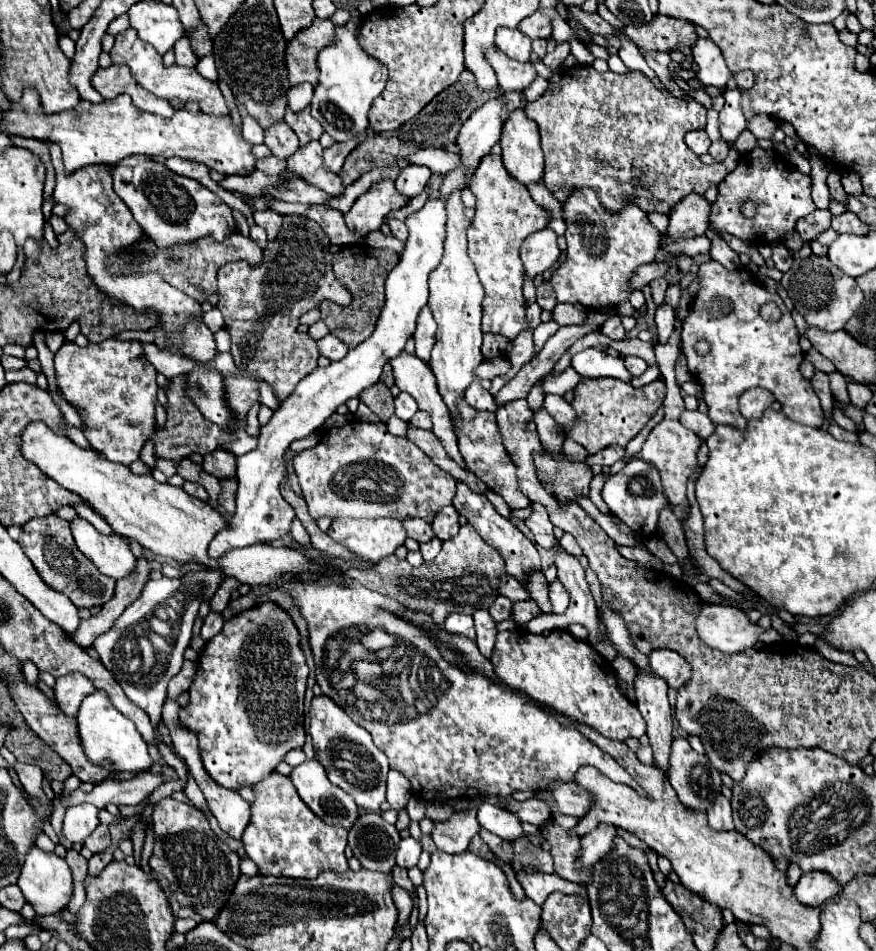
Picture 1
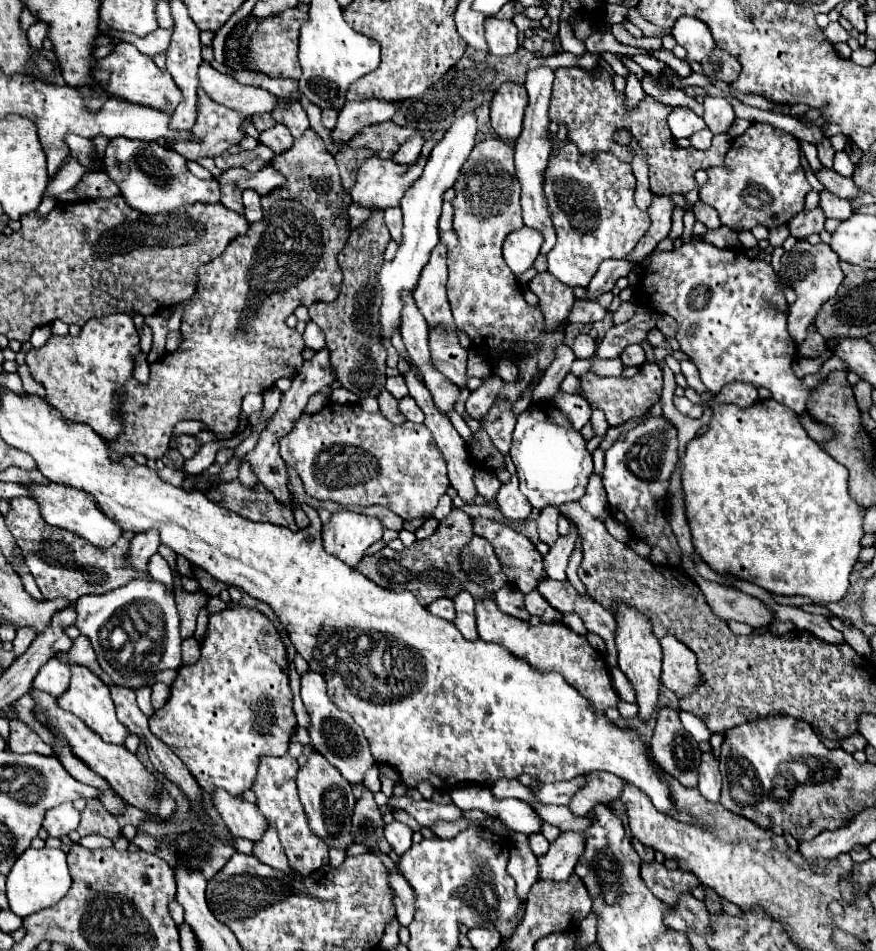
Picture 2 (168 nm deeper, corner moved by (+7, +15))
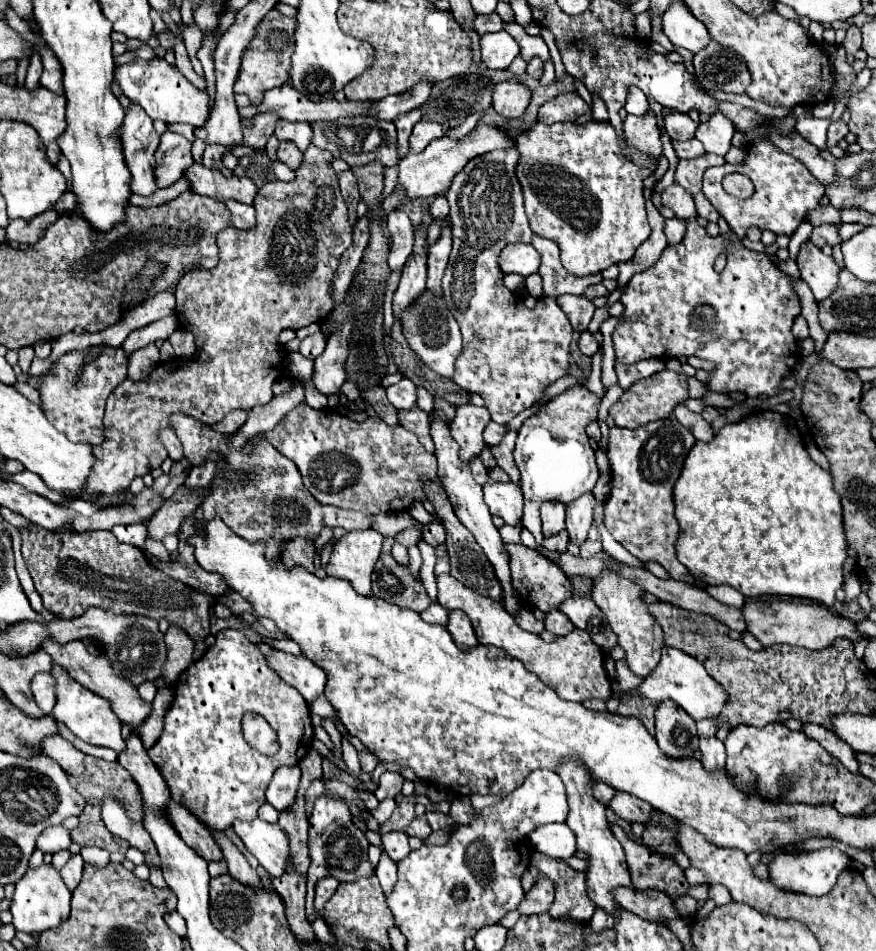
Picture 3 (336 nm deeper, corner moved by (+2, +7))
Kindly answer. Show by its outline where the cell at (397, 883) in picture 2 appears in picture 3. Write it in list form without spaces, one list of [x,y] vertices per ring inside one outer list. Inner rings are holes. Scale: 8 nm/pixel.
[[[382,853],[380,857],[380,863],[376,867],[376,877],[380,879],[382,891],[388,897],[392,893],[392,887],[396,885],[396,863],[386,853]]]

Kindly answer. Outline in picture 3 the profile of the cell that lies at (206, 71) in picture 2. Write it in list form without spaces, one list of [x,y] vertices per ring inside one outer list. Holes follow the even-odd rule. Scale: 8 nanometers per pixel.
[[[286,85],[286,87],[270,89],[266,93],[264,101],[258,103],[258,105],[254,105],[246,95],[238,93],[236,105],[238,107],[256,107],[258,113],[274,113],[274,115],[278,115],[280,119],[286,119],[286,121],[314,123],[314,121],[336,121],[340,117],[366,115],[364,109],[368,109],[370,103],[352,105],[350,101],[338,103],[336,99],[314,103],[308,97],[304,97],[300,91],[296,91],[292,85]]]

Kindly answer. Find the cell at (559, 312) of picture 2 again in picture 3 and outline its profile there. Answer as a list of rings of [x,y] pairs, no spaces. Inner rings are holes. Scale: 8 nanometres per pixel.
[[[534,235],[532,245],[542,255],[542,265],[540,265],[538,273],[542,275],[542,281],[544,281],[544,297],[558,299],[568,293],[582,295],[590,285],[602,281],[602,275],[592,275],[592,277],[580,279],[580,277],[572,277],[570,273],[564,273],[564,267],[560,263],[560,249],[554,241]]]

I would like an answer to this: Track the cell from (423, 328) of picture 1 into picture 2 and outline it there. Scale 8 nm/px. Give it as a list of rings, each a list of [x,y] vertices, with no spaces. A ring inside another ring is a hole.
[[[443,243],[435,245],[429,257],[429,263],[423,267],[423,273],[419,277],[419,285],[413,291],[413,297],[429,325],[451,327],[451,330],[459,335],[460,345],[469,350],[472,346],[471,340],[468,335],[457,329],[449,309],[449,301],[445,293],[445,283],[447,283],[445,255],[447,255],[447,247]]]

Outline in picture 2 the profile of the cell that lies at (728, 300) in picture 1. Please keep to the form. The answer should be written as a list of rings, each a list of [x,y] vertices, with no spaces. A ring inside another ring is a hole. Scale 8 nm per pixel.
[[[693,235],[689,243],[673,251],[657,249],[651,253],[637,297],[641,305],[645,305],[643,293],[649,293],[649,283],[651,297],[647,305],[657,313],[671,315],[679,323],[677,341],[681,351],[697,365],[701,381],[709,391],[719,393],[723,385],[743,381],[767,387],[775,401],[787,405],[797,415],[805,413],[809,389],[795,377],[791,367],[797,345],[787,333],[787,301],[767,261],[749,259],[743,251],[707,245],[707,241]],[[693,325],[697,329],[689,333]]]

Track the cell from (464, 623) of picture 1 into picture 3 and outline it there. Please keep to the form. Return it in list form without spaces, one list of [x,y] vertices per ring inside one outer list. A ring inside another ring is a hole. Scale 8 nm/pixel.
[[[432,603],[424,613],[420,613],[422,615],[422,619],[426,621],[426,623],[438,623],[438,625],[446,625],[448,623],[448,609],[444,609],[442,605],[438,605],[438,603]]]

